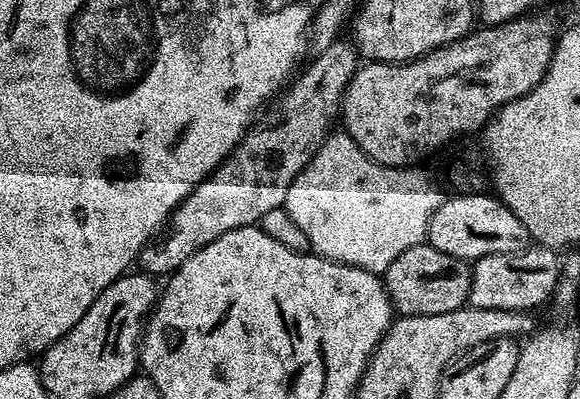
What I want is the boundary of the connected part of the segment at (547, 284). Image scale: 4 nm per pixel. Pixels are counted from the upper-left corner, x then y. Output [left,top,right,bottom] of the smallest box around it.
[470,244,561,311]

